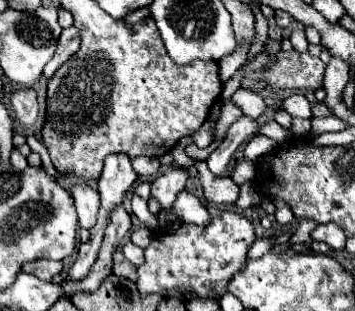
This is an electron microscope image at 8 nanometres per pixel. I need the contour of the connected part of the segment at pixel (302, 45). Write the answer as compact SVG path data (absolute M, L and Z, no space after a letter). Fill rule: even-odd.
M294 30L290 35L290 43L292 43L292 49L298 51L298 53L304 53L304 51L308 50L309 44L303 30ZM296 45L298 45L298 47L296 47Z

